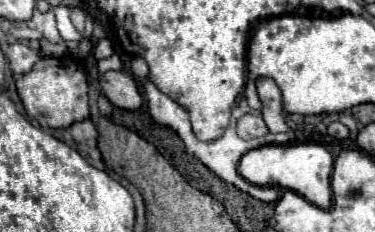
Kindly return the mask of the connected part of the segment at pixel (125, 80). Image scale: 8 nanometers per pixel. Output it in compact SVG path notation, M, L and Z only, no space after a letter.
M109 70L101 76L99 84L101 84L101 92L117 108L137 110L143 102L141 94L139 94L139 88L137 88L137 82L135 82L133 74L129 74L129 72Z

